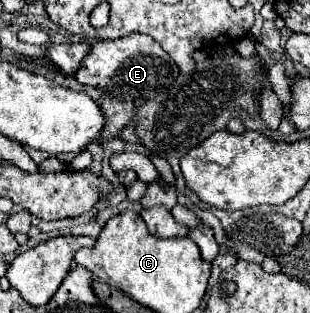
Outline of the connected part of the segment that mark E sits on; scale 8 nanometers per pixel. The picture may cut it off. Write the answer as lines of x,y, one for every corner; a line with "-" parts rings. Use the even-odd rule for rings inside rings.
134,32
112,42
110,40
94,42
74,78
82,86
94,90
100,88
100,92
110,94
120,102
136,102
138,98
154,98
156,94
168,90
176,82
178,70
172,58
168,58
168,54
160,48
160,44
154,38

